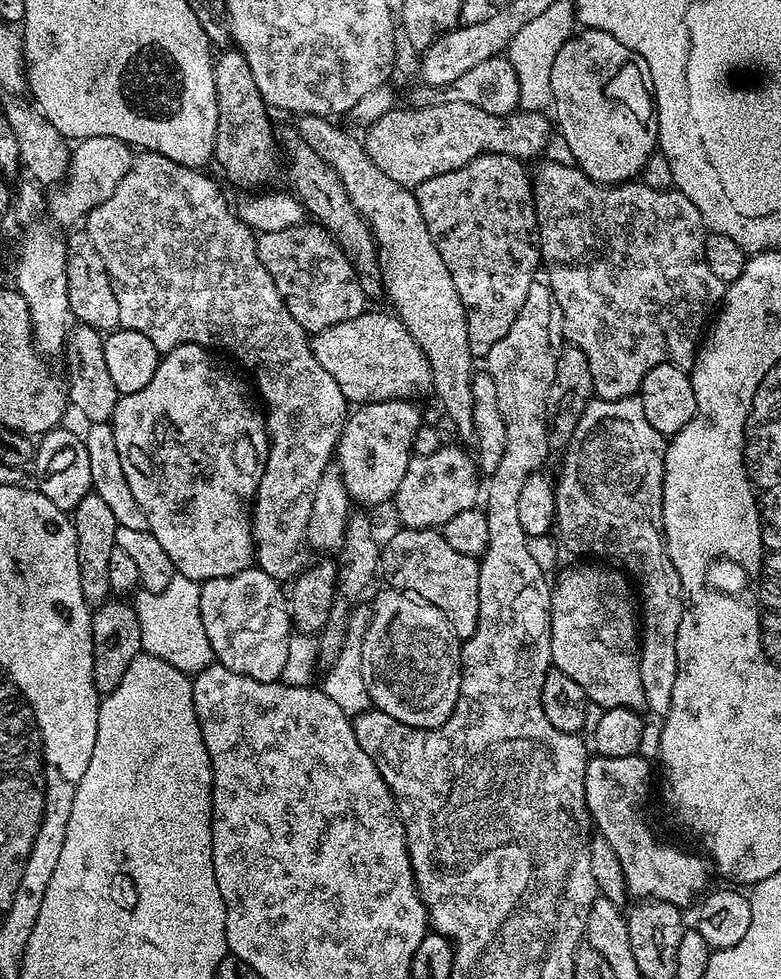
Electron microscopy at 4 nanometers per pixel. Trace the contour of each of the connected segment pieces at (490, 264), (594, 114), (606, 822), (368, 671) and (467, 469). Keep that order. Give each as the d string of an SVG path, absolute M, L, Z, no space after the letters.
M489 152L458 170L438 174L414 189L426 230L430 230L430 238L434 238L438 254L442 254L442 262L446 262L446 270L450 270L450 278L454 278L458 298L462 298L468 345L476 358L487 357L490 346L506 338L506 330L514 326L514 318L518 318L518 310L522 310L522 302L526 302L526 294L530 294L530 286L537 279L536 268L538 272L542 264L536 203L532 197L530 176L527 171L524 173L524 167L515 156Z
M584 30L581 33L581 36L573 35L561 46L550 72L551 103L556 106L554 120L558 125L558 136L564 139L575 167L583 170L590 179L605 186L627 184L635 181L639 177L636 175L647 166L652 151L657 151L660 138L656 101L646 65L632 49L622 46L622 42L608 32Z
M637 754L626 758L589 759L584 779L588 815L591 823L600 827L597 828L599 835L604 836L617 855L625 886L633 897L640 896L636 898L644 902L661 900L687 906L691 900L699 901L705 895L709 865L703 855L679 852L674 845L656 840L644 809L652 792L652 768L642 757Z
M396 588L383 591L373 598L368 629L358 640L371 707L406 726L441 728L460 697L462 642L438 606Z
M441 446L432 454L413 455L406 466L406 475L402 477L402 486L398 486L394 497L399 523L403 527L435 529L454 518L454 514L477 507L476 499L482 496L482 476L477 461L471 451L455 447Z

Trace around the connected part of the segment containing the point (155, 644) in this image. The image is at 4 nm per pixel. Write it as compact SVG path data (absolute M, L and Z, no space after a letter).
M177 573L162 594L151 594L139 589L132 600L133 608L139 616L139 628L142 630L142 650L189 674L208 668L215 659L214 650L202 625L200 587L197 581Z

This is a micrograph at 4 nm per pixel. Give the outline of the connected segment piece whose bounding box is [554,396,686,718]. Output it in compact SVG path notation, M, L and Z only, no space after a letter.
M593 398L588 401L567 448L563 449L564 465L560 468L560 477L555 477L554 480L554 528L557 533L560 531L560 540L564 543L565 550L576 556L588 556L584 558L605 556L608 560L617 560L621 564L617 565L638 585L638 592L642 597L642 635L638 640L642 690L647 711L652 711L657 718L667 716L670 710L670 698L674 694L676 677L676 635L686 603L680 575L668 556L668 545L664 542L665 447L666 438L658 434L658 430L654 430L650 422L646 422L646 414L639 398Z

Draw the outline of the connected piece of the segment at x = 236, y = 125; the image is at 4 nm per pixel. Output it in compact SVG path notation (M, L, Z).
M228 48L215 57L213 63L218 128L215 130L213 159L227 178L253 188L264 183L276 168L278 142L270 110L254 85L254 76L239 49Z

